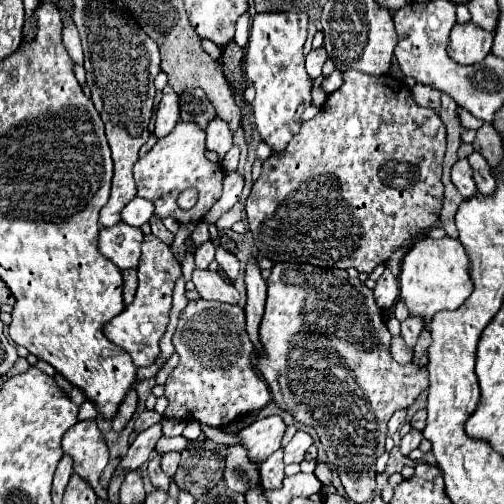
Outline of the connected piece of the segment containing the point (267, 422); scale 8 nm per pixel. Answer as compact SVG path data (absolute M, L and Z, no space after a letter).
M272 415L272 417L264 417L264 419L258 419L250 425L246 425L238 435L242 437L248 457L254 463L262 463L274 451L280 449L284 429L286 429L286 425L284 425L282 417Z

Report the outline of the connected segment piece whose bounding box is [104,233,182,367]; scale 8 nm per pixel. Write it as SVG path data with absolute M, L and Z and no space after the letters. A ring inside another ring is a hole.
M144 235L142 243L142 259L138 265L138 291L132 301L120 315L116 315L112 321L106 323L104 335L110 339L114 345L122 347L134 361L136 367L148 367L152 365L158 355L158 343L166 331L168 325L168 315L172 309L172 291L176 285L176 279L182 275L182 267L170 247L162 243L158 237Z

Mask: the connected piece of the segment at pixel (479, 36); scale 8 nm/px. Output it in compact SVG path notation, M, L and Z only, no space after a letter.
M474 23L454 25L448 41L448 55L456 63L474 65L480 63L492 49L492 35Z

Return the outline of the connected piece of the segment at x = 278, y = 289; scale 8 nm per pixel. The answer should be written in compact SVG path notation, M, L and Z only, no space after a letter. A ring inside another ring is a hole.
M276 263L272 267L272 275L268 279L268 299L266 299L264 319L260 321L260 345L262 345L262 349L256 353L256 359L258 359L256 371L268 383L268 389L272 393L272 401L282 411L288 411L298 423L314 427L322 447L328 453L328 463L336 467L336 471L338 471L338 475L342 479L342 487L344 487L348 499L352 499L354 503L364 503L364 501L372 499L374 489L376 489L376 473L366 471L366 459L360 459L360 457L378 457L378 455L382 455L384 453L384 439L386 439L386 423L390 421L394 411L410 407L418 399L418 395L428 389L428 371L424 367L414 365L414 363L408 363L408 365L396 363L392 359L392 355L390 355L390 339L392 339L392 335L386 329L384 311L376 305L372 289L368 289L360 279L354 279L354 283L352 283L348 273L342 271L342 269L322 269L322 267L296 265L296 263Z

